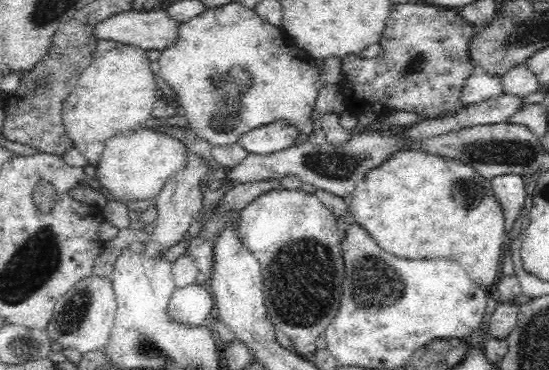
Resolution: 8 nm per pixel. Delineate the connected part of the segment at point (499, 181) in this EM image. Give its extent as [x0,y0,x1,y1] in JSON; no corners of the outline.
[490,173,527,233]

